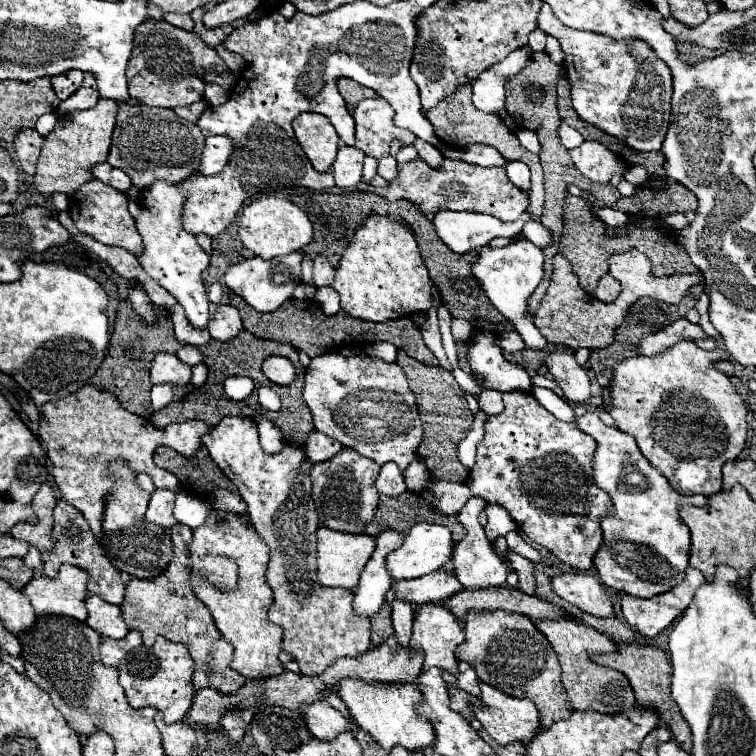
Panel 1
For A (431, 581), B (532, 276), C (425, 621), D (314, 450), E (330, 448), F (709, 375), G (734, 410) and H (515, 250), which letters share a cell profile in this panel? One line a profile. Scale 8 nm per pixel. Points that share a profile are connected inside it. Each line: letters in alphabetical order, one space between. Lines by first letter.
A
B H
C
D E
F G

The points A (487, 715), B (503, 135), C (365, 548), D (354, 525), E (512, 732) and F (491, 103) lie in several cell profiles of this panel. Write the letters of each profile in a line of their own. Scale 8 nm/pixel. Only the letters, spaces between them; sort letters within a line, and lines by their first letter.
A E
B
C
D
F

